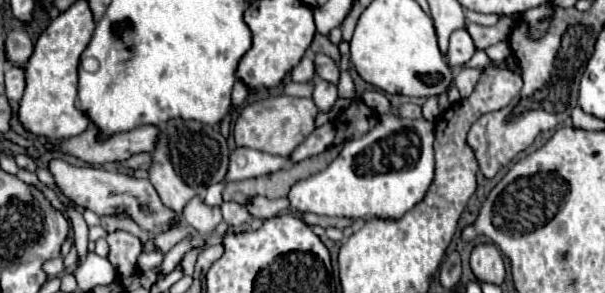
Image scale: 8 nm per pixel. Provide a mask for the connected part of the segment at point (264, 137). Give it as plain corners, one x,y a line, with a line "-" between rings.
276,95
246,105
234,123
234,141
238,147
250,147
272,155
290,155
316,127
318,107
312,99

